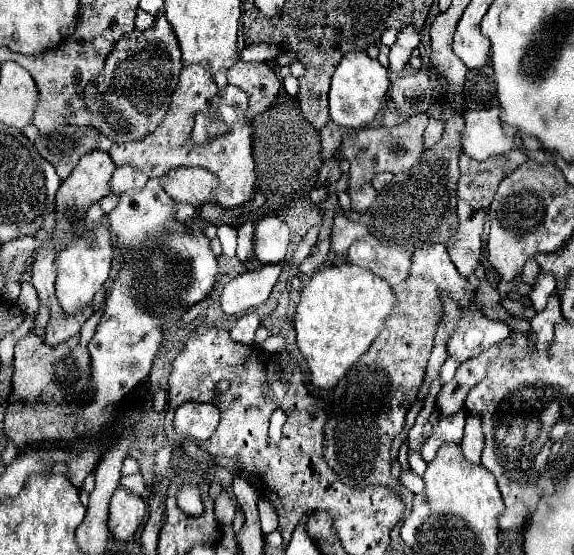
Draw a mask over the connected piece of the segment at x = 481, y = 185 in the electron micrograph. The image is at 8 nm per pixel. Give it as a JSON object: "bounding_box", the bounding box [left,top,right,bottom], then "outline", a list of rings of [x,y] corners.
{"bounding_box":[458,154,504,208],"outline":[[[460,154],[460,180],[458,198],[472,204],[472,208],[488,208],[500,180],[504,178],[504,158],[488,158],[476,162],[474,158]]]}

